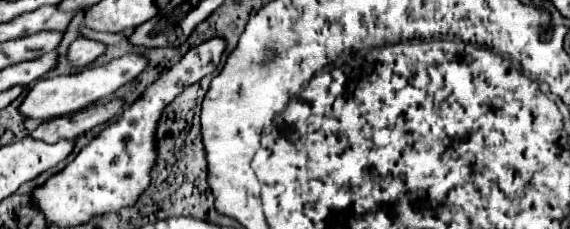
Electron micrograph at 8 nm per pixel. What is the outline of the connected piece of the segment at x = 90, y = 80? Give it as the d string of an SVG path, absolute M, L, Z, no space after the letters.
M126 54L126 56L116 58L110 64L100 66L100 68L86 68L82 72L76 72L76 74L52 76L52 78L38 80L30 88L30 92L24 96L22 104L18 106L18 112L22 116L34 118L34 120L46 120L46 118L52 118L52 116L64 116L64 114L80 112L80 110L88 108L90 104L94 104L96 100L114 94L120 86L124 86L130 80L134 80L146 68L146 64L148 62L142 56L138 56L138 54Z

